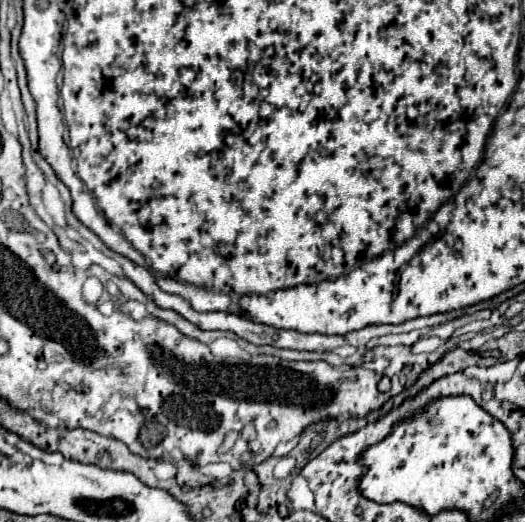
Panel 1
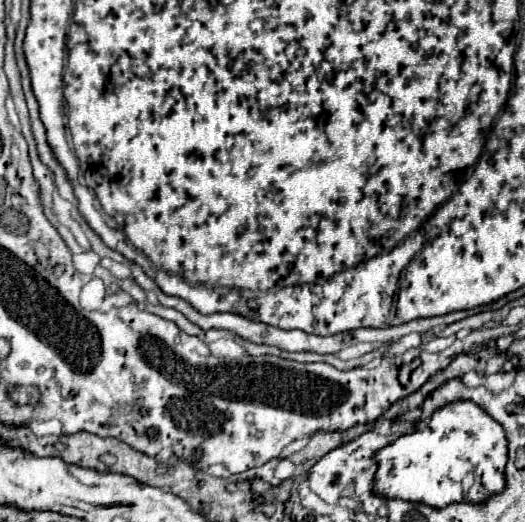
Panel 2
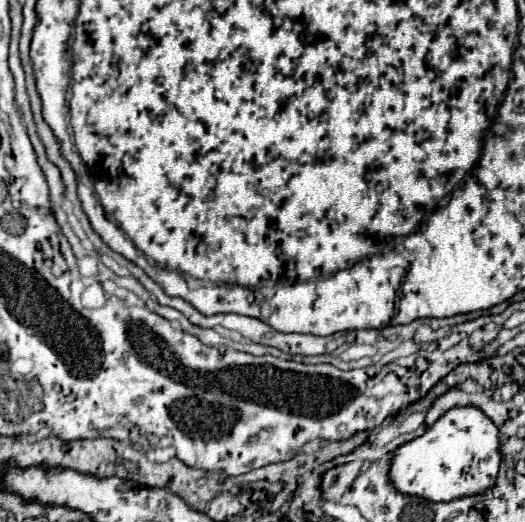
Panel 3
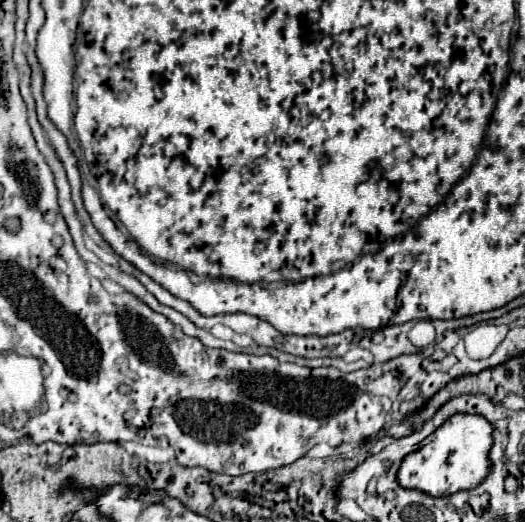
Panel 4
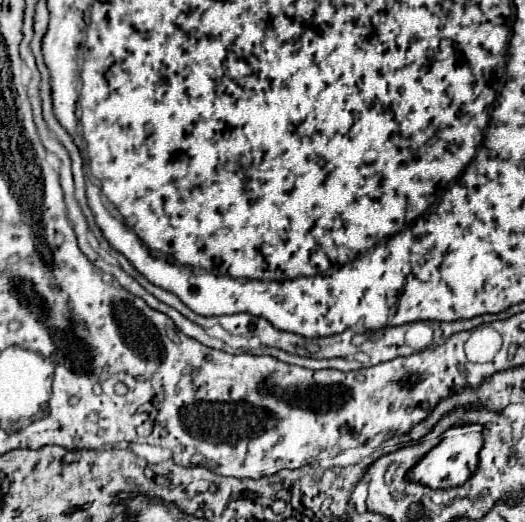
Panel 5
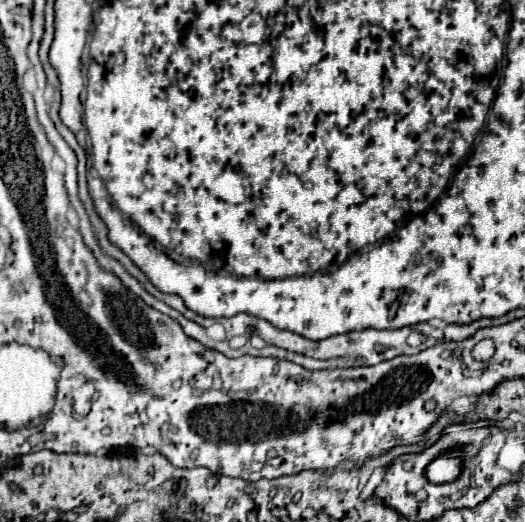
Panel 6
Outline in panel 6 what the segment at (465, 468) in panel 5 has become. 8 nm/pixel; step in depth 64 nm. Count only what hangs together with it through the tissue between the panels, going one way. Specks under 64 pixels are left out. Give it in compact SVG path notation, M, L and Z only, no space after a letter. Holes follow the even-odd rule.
M452 452L452 454L440 456L432 464L428 464L428 468L426 468L428 480L432 480L434 484L444 484L444 482L460 476L460 464L462 462L458 456L460 456L460 452Z

